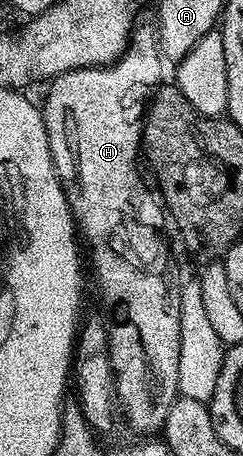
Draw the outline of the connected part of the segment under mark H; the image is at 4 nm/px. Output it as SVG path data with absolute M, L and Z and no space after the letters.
M139 23L135 27L126 53L113 64L100 68L81 68L65 72L49 81L50 97L40 111L46 121L48 146L52 154L58 181L66 195L70 212L74 216L81 243L90 251L88 268L94 271L102 304L110 315L108 335L110 337L110 365L114 371L114 391L119 405L126 407L126 420L130 428L138 434L158 434L165 429L168 410L172 410L178 391L180 378L180 308L174 308L174 296L166 292L166 284L158 280L154 264L146 256L134 256L134 236L130 232L142 232L134 228L130 220L130 183L134 180L134 163L140 160L140 132L126 121L126 108L122 99L129 88L158 80L162 76L164 57L158 43L155 25Z

